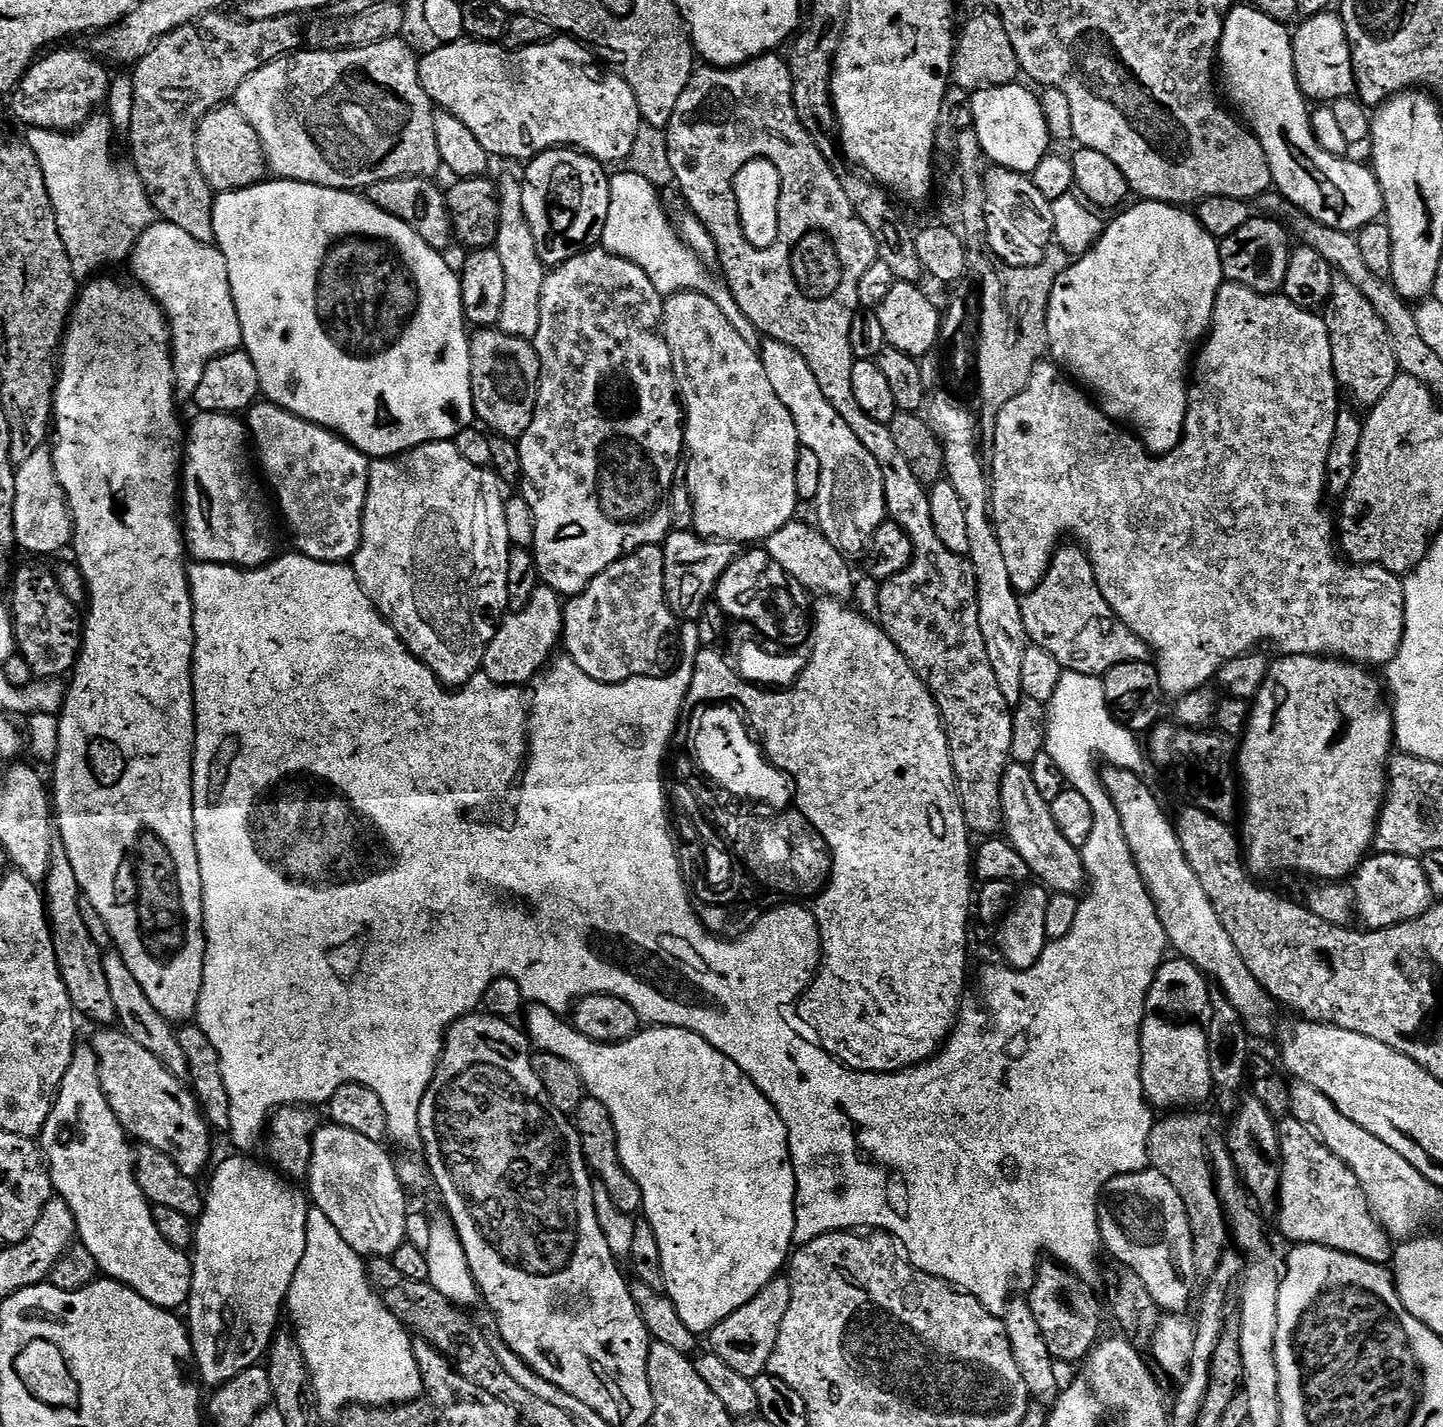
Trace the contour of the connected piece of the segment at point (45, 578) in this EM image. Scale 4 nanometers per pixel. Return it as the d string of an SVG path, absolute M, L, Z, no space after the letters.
M36 564L22 569L12 584L10 611L19 655L24 655L33 677L60 678L75 669L82 639L82 616L76 613L77 605L68 600L51 571Z

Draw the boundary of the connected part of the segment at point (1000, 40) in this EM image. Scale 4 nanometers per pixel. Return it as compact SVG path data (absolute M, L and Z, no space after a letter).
M980 10L964 24L964 29L959 29L958 39L955 41L955 56L952 60L951 83L960 88L975 90L978 88L993 88L999 84L1011 84L1021 75L1018 54L1014 54L1014 42L1010 42L1010 34L1006 34L1006 26L1001 22L1000 17L992 10Z

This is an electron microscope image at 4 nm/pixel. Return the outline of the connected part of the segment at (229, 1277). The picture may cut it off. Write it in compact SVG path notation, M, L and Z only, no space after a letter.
M232 1154L236 1156L228 1156L224 1161L221 1162L220 1165L216 1168L216 1173L212 1176L212 1181L209 1182L208 1188L206 1184L206 1195L204 1197L204 1210L200 1213L198 1219L194 1224L194 1247L190 1252L190 1259L192 1262L192 1285L190 1286L190 1290L188 1291L188 1302L186 1305L186 1313L188 1312L188 1316L186 1315L186 1323L188 1326L188 1336L192 1340L192 1359L194 1361L195 1371L198 1373L199 1379L203 1381L205 1385L212 1384L211 1386L219 1386L221 1384L225 1384L226 1382L230 1382L230 1378L234 1378L238 1374L242 1374L242 1370L246 1370L247 1368L257 1367L265 1359L268 1348L272 1345L272 1337L277 1335L278 1328L276 1328L276 1323L280 1320L280 1312L282 1316L282 1309L285 1307L286 1301L288 1299L288 1291L290 1290L290 1286L294 1282L294 1274L298 1274L298 1266L302 1262L302 1258L306 1254L306 1230L308 1229L308 1217L310 1215L310 1200L307 1195L303 1191L299 1192L297 1185L293 1183L293 1181L285 1178L283 1175L277 1173L276 1169L269 1166L267 1163L261 1162L259 1164L256 1160L247 1160L247 1155L244 1154Z

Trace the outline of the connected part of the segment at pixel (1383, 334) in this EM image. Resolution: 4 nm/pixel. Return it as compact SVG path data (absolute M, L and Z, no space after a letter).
M1343 278L1333 279L1332 293L1322 315L1330 334L1332 369L1337 385L1343 391L1345 388L1360 404L1371 406L1378 403L1398 375L1394 346L1390 342L1386 322L1378 318L1366 294L1362 294L1354 282Z

